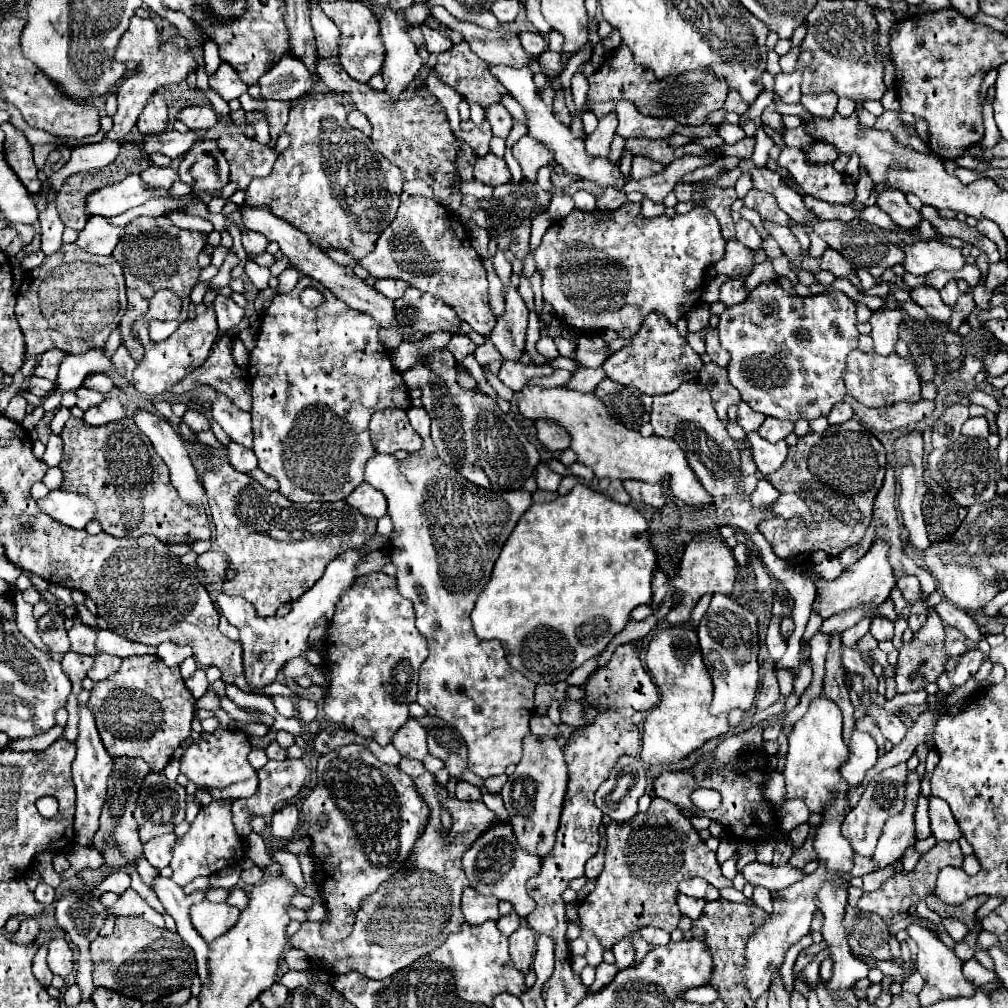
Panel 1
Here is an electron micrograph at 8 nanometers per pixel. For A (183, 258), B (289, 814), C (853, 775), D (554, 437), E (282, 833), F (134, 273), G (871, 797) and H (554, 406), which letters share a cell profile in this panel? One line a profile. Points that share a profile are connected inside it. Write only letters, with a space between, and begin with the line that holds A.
A F
B E
C
D
G
H

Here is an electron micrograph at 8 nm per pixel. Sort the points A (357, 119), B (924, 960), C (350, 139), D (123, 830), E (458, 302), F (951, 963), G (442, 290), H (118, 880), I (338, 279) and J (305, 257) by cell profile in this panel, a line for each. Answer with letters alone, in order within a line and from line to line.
A
B F
C
D
E G
H
I J

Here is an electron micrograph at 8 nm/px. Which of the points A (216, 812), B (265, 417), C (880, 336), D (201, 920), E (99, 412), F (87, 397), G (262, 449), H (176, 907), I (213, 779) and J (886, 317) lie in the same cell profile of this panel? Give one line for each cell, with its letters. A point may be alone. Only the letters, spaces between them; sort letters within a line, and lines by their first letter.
A
B G
C J
D
E
F
H
I

